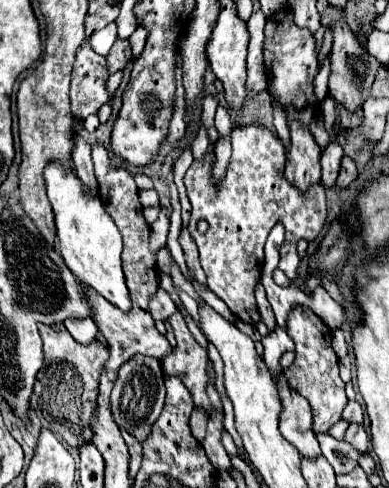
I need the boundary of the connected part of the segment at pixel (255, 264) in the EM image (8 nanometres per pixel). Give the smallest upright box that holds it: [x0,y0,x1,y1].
[183,125,327,325]

